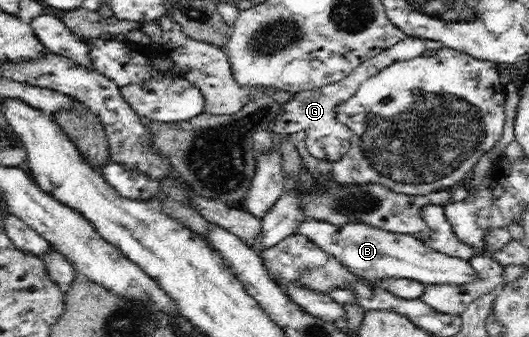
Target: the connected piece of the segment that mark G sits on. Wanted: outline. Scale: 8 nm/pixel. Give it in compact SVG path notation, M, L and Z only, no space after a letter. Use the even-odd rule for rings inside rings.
M406 35L404 40L397 42L390 49L384 50L359 65L357 69L349 76L343 78L343 80L292 95L289 102L283 106L282 111L277 115L271 130L275 133L279 132L283 136L301 131L306 132L305 143L313 157L319 160L339 160L350 149L352 130L335 119L336 107L347 98L351 98L357 92L357 88L359 88L359 84L363 80L376 75L386 66L397 61L406 61L419 56L426 49L437 50L443 46L444 44L440 40L425 40L425 38L415 38L415 36Z

